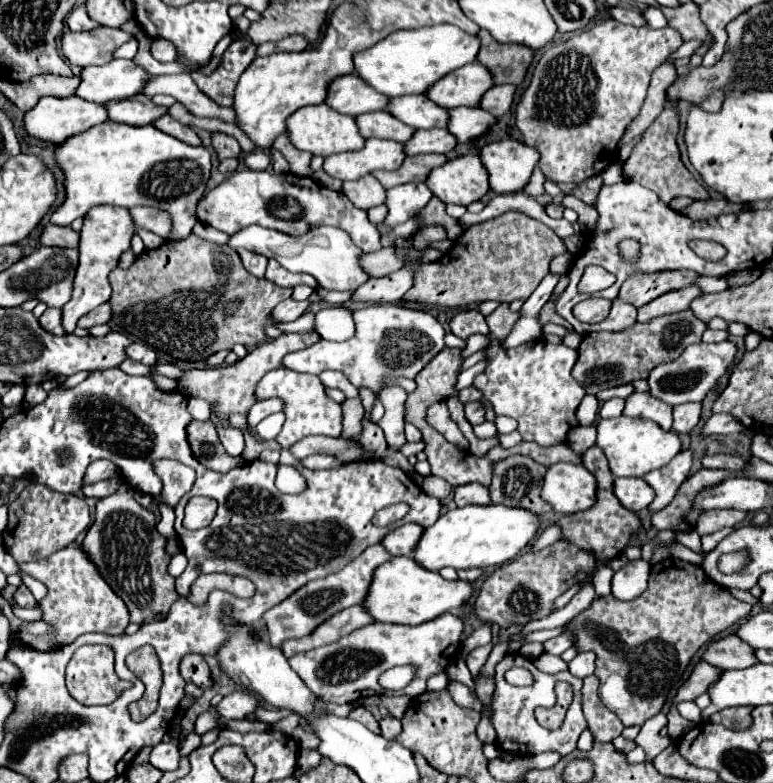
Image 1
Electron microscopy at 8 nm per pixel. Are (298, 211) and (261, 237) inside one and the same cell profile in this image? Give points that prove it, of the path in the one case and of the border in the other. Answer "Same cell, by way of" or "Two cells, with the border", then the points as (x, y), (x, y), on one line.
Two cells, with the border (244, 228), (247, 228), (251, 225), (258, 225), (263, 226), (264, 228), (274, 229), (275, 231), (285, 232), (287, 235), (298, 236)

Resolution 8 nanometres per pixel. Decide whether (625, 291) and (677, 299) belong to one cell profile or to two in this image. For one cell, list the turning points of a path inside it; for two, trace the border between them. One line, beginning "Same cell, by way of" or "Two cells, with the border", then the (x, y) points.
Two cells, with the border (637, 309), (644, 304), (649, 304), (652, 300), (662, 296), (662, 294), (666, 294), (666, 292), (695, 285)

